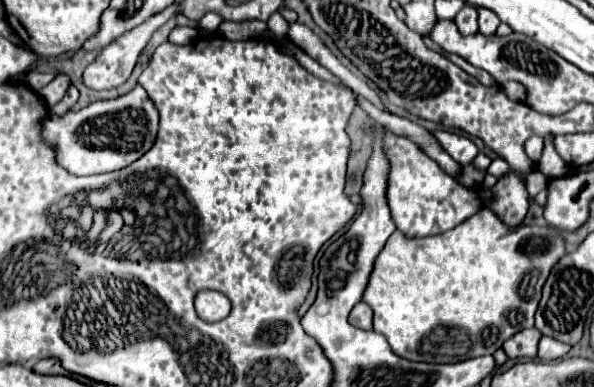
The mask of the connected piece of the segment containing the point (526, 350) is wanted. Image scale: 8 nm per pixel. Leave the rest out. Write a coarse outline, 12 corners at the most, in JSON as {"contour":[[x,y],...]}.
{"contour":[[524,329],[502,349],[510,359],[536,357],[542,333]]}

